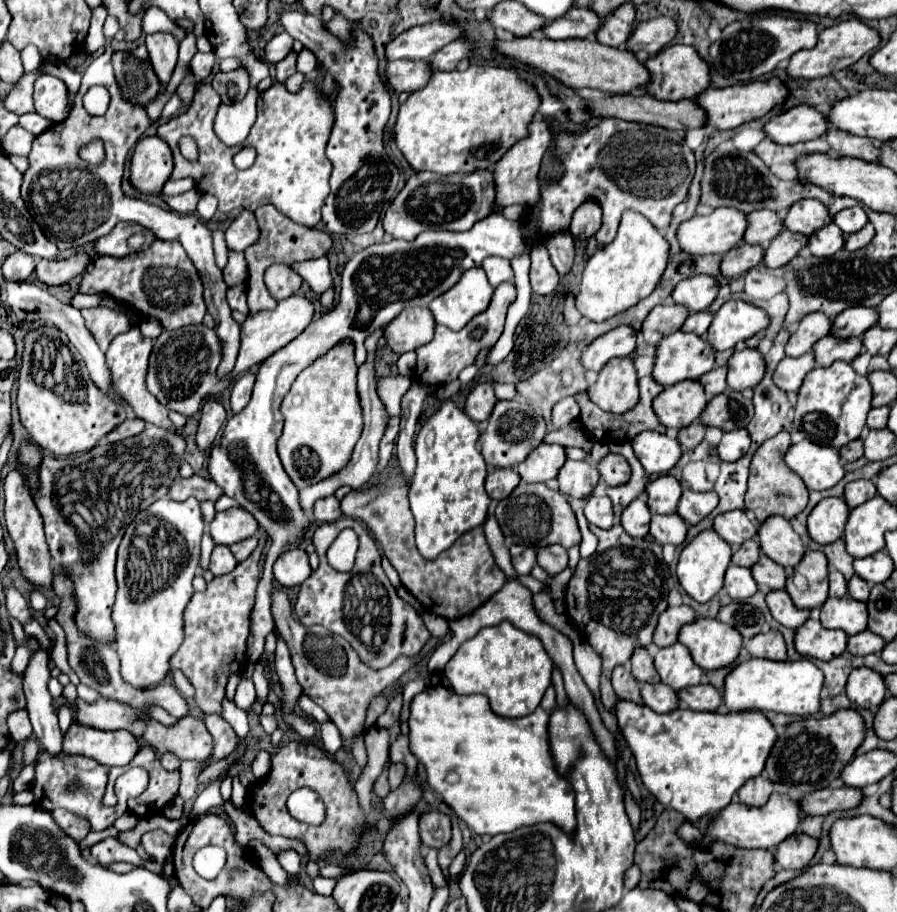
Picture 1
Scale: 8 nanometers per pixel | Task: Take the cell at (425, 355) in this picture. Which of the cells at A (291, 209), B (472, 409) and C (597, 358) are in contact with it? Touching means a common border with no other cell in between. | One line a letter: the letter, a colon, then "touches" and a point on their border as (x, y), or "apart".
A: apart
B: apart
C: apart

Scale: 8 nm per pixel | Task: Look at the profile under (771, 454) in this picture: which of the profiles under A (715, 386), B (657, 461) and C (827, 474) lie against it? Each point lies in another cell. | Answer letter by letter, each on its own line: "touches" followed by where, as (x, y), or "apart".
A: apart
B: apart
C: touches (794, 471)

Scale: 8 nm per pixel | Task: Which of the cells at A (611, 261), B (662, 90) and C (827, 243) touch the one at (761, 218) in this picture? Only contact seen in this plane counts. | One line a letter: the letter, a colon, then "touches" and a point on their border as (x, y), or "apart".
A: apart
B: apart
C: apart

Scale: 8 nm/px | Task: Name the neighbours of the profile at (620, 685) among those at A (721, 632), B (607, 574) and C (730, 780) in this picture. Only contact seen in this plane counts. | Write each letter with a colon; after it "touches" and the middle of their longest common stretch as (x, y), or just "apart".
A: apart
B: touches (610, 680)
C: touches (631, 701)

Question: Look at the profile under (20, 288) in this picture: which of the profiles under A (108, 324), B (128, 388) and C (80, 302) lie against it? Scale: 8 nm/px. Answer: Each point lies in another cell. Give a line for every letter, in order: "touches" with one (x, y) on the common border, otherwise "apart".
A: touches (91, 333)
B: touches (111, 379)
C: touches (75, 306)

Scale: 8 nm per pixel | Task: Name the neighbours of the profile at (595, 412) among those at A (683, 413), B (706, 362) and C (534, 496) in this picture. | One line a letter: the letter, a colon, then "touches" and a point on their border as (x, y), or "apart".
A: touches (655, 411)
B: touches (657, 381)
C: apart

